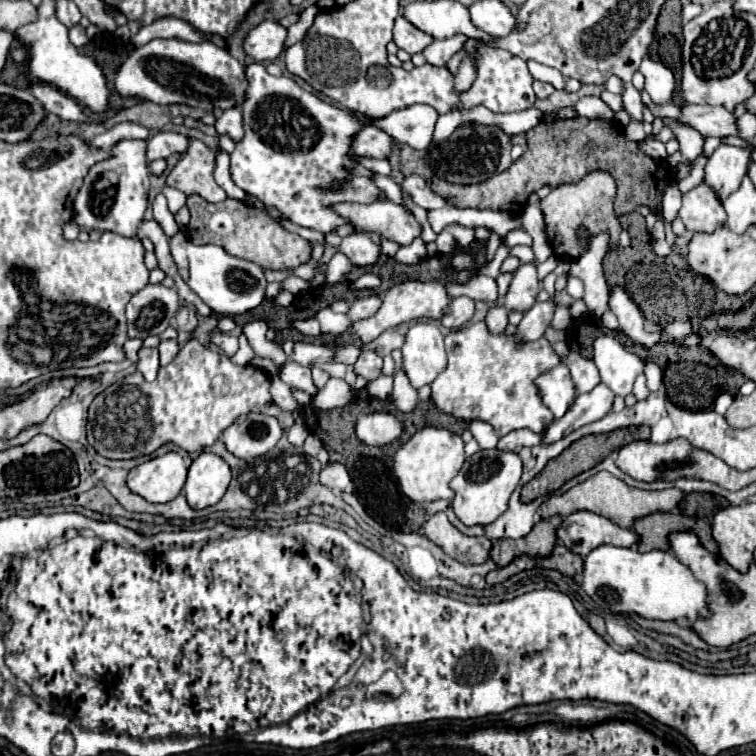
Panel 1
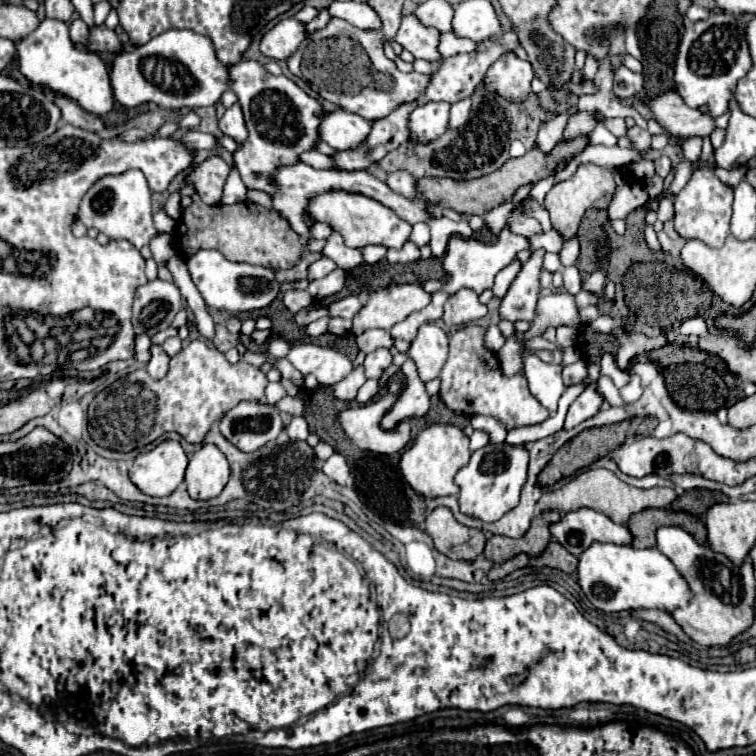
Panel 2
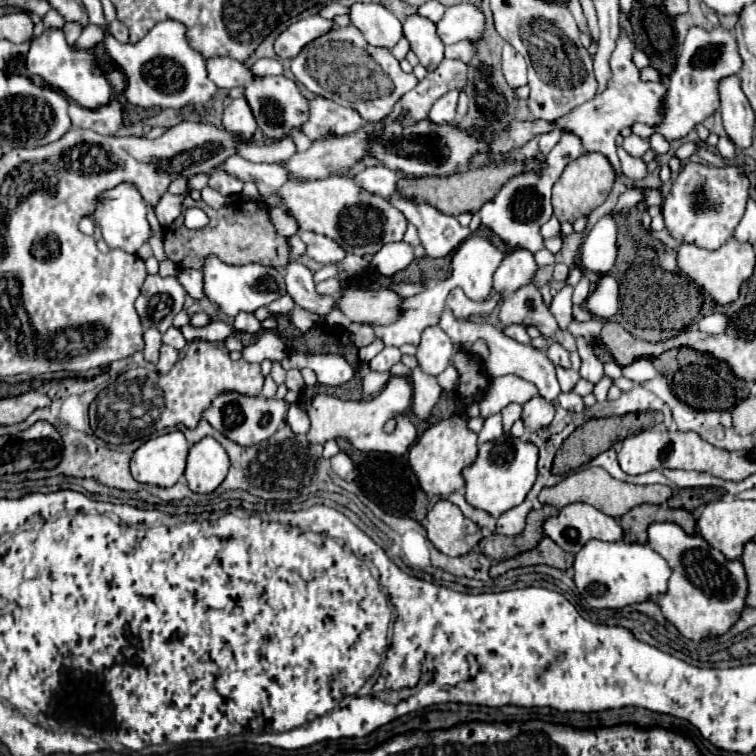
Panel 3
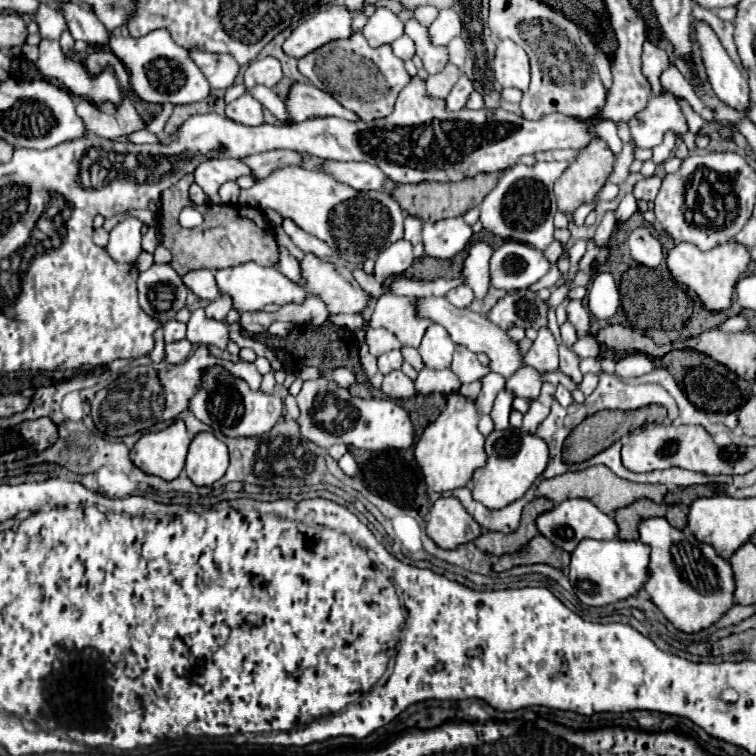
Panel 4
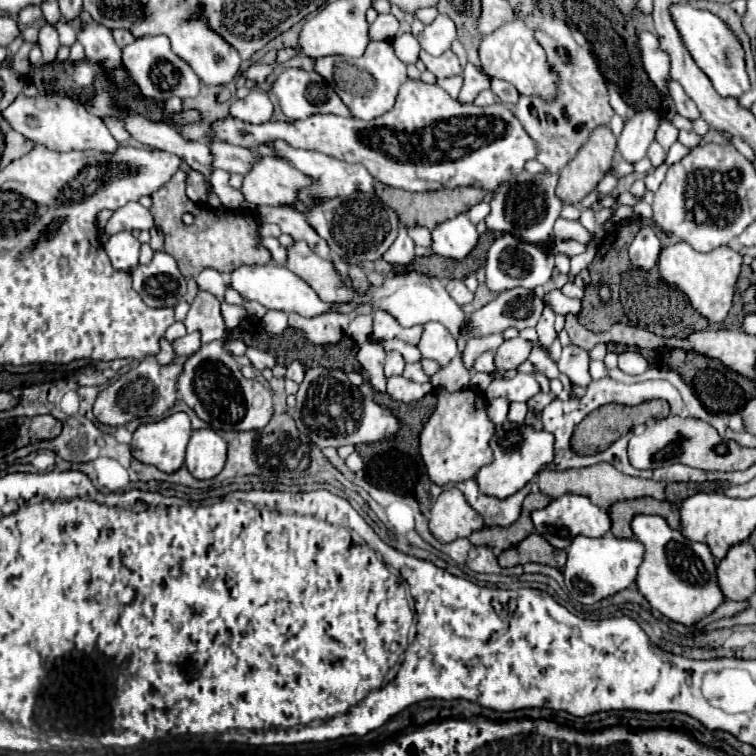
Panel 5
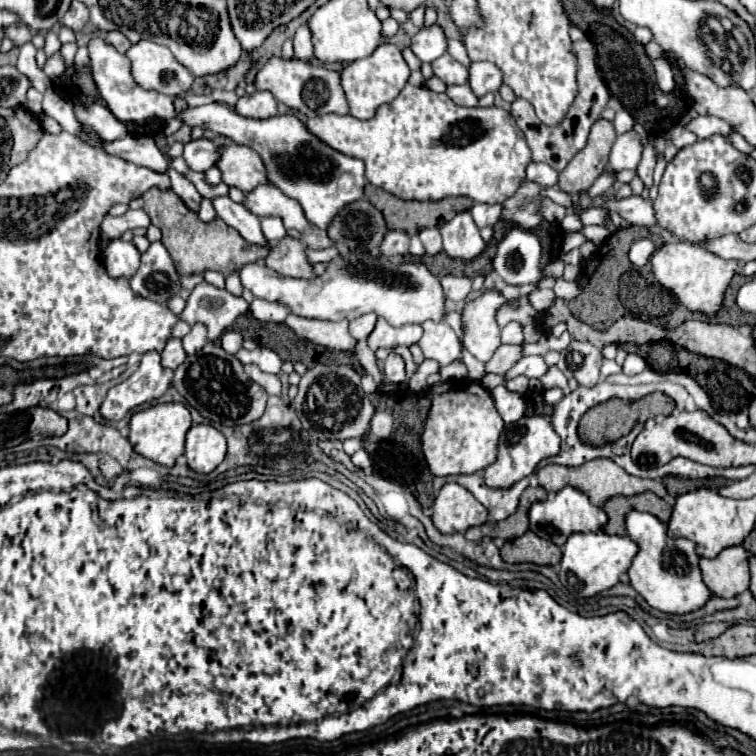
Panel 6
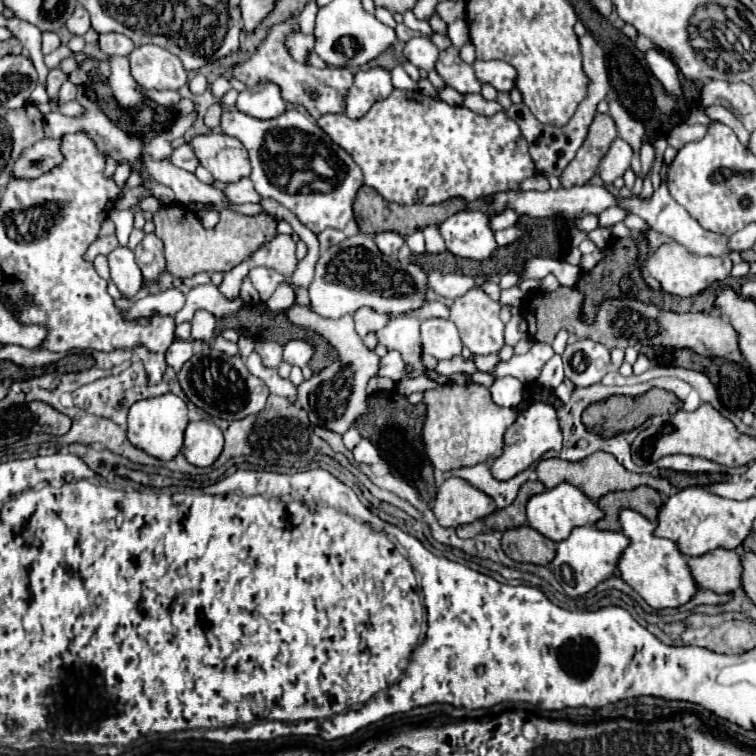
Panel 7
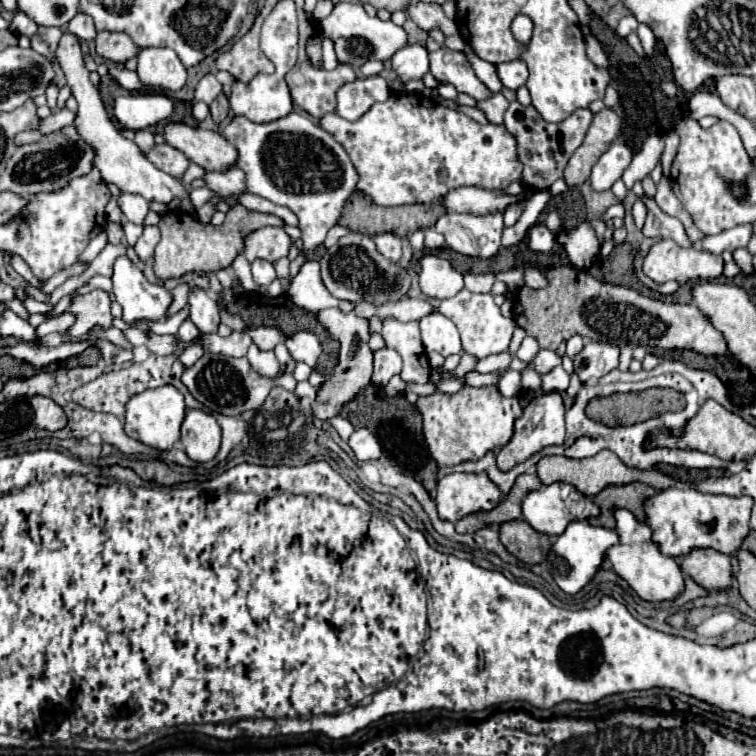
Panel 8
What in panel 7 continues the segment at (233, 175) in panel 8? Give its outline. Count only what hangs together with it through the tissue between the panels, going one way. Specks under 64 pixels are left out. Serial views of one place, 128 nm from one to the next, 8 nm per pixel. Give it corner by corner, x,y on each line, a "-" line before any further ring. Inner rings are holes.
242,178
234,184
226,184
226,188
222,190
226,192
226,198
230,202
236,202
236,204
246,204
246,202
260,202
262,198
258,196
258,192
254,190
254,184
250,178

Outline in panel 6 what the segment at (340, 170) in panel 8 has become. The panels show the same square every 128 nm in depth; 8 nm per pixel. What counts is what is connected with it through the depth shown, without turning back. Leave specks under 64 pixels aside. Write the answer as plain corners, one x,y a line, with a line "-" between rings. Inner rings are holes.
206,104
188,108
178,116
188,126
202,126
230,138
236,144
250,146
266,164
268,182
280,188
288,198
298,200
308,222
322,230
330,226
330,220
334,220
334,216
338,216
346,204
364,196
364,162
350,158
318,140
294,114
278,114
266,120
254,120
240,116
226,104

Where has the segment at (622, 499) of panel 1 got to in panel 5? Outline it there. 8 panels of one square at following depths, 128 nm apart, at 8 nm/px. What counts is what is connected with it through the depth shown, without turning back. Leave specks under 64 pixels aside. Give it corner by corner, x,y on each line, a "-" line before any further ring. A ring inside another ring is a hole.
598,462
594,466
578,468
578,470
542,470
538,474
538,486
544,494
550,498
558,498
562,494
580,494
590,498
596,506
608,510
614,502
618,500
632,500
632,498
642,498
642,496
652,496
656,500
664,500
664,484
654,482
654,480
644,480
644,478
634,478
618,472
612,464

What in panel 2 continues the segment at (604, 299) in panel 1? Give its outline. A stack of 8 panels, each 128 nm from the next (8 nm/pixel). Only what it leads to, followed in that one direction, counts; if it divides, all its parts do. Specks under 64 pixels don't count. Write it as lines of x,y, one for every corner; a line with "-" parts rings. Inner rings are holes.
628,182
614,192
612,202
608,206
608,216
610,216
610,220
626,218
632,210
636,210
638,206
644,206
646,200
648,200
648,192
646,192
644,184
-
580,290
580,292
576,294
576,306
578,306
578,308
592,306
592,304
596,304
596,302
598,302
598,296
592,294
592,292
588,292
588,290

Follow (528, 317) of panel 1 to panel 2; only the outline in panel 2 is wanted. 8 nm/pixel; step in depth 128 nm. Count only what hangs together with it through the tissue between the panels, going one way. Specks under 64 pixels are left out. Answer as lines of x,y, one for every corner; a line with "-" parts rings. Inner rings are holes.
556,292
550,296
542,296
536,308
536,320
526,334
518,336
538,336
548,326
580,326
578,308
574,304
574,296
568,292
-
506,340
506,344
500,348
500,368
504,376
516,376
522,368
520,354
524,352
524,346
516,340

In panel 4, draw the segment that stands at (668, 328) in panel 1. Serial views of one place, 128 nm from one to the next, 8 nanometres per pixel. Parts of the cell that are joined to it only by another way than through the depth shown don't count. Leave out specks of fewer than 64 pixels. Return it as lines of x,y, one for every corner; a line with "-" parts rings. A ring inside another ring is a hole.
738,314
738,316
734,316
734,318
728,318
720,328
722,328
724,332
744,332
744,330
750,328
750,324
748,324
748,320
746,320
742,314

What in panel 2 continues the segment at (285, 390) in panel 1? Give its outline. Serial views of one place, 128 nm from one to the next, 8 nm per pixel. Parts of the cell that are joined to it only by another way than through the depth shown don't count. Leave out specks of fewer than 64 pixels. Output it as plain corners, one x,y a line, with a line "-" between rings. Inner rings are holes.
270,382
266,386
266,402
276,404
282,396
286,396
286,390
280,386
280,382

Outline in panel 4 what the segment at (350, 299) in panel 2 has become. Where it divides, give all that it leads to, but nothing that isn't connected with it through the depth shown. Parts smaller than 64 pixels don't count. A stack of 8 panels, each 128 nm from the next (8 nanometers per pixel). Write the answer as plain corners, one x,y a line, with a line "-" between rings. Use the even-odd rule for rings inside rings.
280,246
278,250
280,250
280,260
278,260
280,272
282,272
284,276
288,276
290,280
294,280
294,282
298,282
298,284
304,286
302,276
300,276
300,262
298,262
284,246

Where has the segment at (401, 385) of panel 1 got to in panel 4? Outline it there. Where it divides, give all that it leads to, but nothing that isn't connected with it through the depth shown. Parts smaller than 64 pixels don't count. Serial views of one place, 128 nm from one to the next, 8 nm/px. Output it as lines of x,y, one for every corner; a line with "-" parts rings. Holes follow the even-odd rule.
424,368
418,378
416,378
416,390
420,394
432,394
432,392
440,392
440,394
452,394
460,390
460,380
458,376
454,376
454,372
450,368
444,370
432,370
432,368

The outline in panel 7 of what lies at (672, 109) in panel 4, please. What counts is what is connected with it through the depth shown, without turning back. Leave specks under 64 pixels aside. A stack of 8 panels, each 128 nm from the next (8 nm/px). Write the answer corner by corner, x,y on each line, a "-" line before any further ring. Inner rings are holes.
616,138
598,166
598,176
608,186
630,168
630,160
632,160
630,144
622,138

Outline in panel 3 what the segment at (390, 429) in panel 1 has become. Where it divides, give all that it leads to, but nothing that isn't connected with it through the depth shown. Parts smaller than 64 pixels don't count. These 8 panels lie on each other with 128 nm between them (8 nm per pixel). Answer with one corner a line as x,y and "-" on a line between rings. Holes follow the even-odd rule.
390,378
386,388
370,400
340,400
330,394
316,394
306,402
306,414
310,418
310,428
306,432
307,440
312,444
326,444
332,438
346,438
354,448
362,452
388,452
404,454
416,440
416,428
410,422
408,414
412,408
412,388
406,378
-
388,420
394,420
396,426
392,432
386,432
384,426

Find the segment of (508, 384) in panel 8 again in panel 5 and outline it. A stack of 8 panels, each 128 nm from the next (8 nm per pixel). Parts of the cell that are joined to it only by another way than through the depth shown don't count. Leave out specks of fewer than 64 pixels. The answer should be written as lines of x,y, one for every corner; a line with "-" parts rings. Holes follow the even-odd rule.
510,402
508,420
510,422
516,422
516,424
522,424
524,418
526,418
526,412
528,412
528,406
526,404
522,404
522,402

